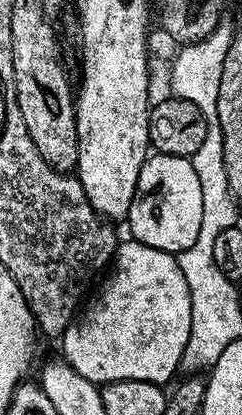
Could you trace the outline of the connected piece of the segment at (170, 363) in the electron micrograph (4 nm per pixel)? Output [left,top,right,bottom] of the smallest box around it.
[62,238,191,386]

